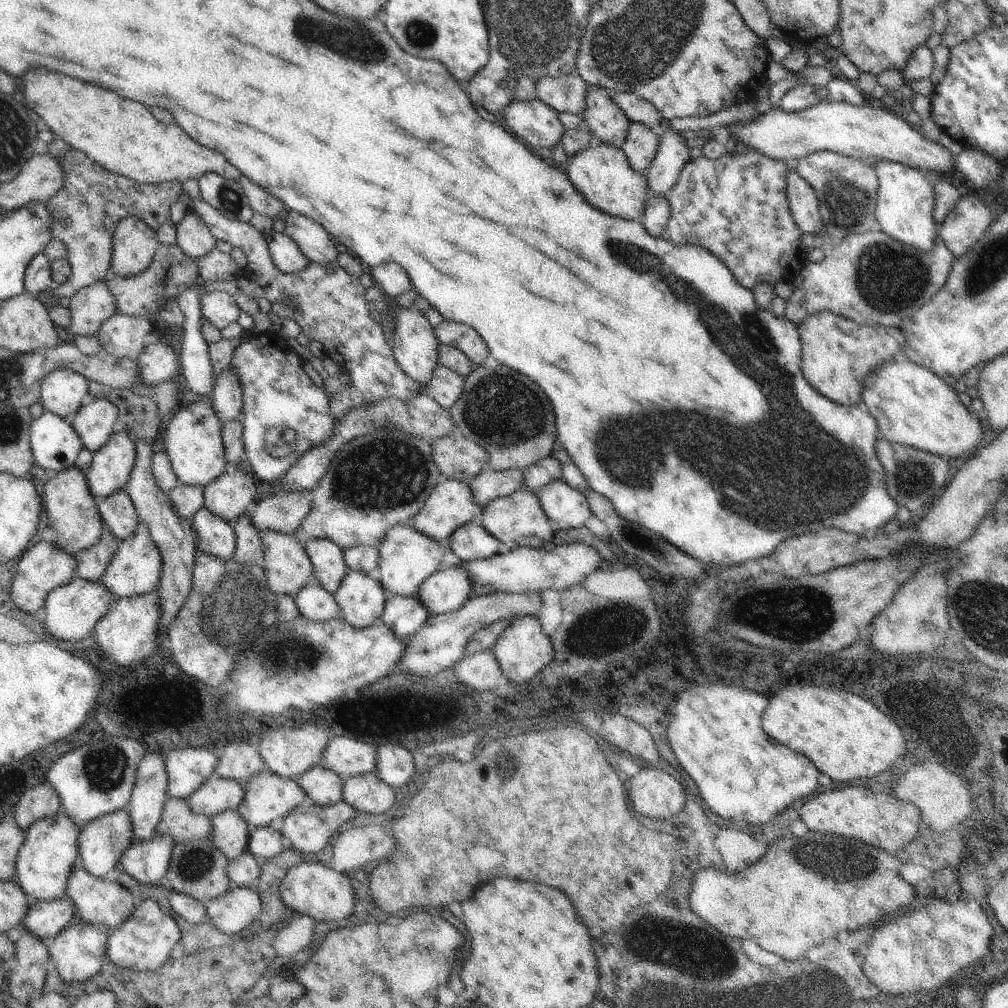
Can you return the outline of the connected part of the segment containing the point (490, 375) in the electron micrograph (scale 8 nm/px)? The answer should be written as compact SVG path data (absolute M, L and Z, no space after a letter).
M482 366L476 368L472 374L465 378L463 392L456 400L456 405L449 410L454 422L455 431L480 446L488 454L487 467L494 471L518 469L520 471L530 468L544 458L550 457L554 442L556 442L556 418L554 408L544 396L542 388L538 388L528 376L504 366Z

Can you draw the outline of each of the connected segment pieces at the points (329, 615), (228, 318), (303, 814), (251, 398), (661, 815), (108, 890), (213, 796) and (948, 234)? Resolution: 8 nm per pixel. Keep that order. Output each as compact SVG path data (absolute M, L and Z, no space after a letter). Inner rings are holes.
M308 582L293 599L306 619L325 623L340 618L341 608L335 596L322 588L318 582Z
M214 291L202 294L201 314L206 321L222 331L238 321L240 310L228 292Z
M305 799L296 808L293 808L285 817L281 831L284 838L288 838L293 848L297 851L310 854L311 857L317 857L323 854L329 838L337 831L340 825L346 824L350 819L354 819L357 810L353 809L350 804L342 800L336 804L326 806L317 805L312 799Z
M262 332L242 342L232 354L232 368L240 378L242 388L241 422L244 454L249 460L249 472L260 483L274 483L281 480L286 472L308 450L324 444L335 427L330 412L329 396L318 388L304 371L304 361L295 350L276 332ZM278 428L278 434L294 432L296 448L290 456L274 458L266 450L266 432Z
M652 768L640 769L627 791L630 808L648 818L662 820L680 814L690 796L676 778Z
M84 867L78 870L72 869L67 880L66 896L74 901L77 908L76 917L81 920L82 924L103 924L110 930L116 930L135 911L131 890L118 881L106 881L102 877L95 877Z
M212 777L188 799L195 813L213 818L228 809L236 809L244 795L244 785L236 780Z
M964 195L949 210L937 232L957 259L979 242L993 220L984 202L980 202L974 195Z

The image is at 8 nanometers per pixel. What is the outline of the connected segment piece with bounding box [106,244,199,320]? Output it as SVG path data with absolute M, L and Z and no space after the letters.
M159 244L152 264L146 268L146 271L132 278L109 276L106 284L116 300L116 314L152 320L157 317L160 308L167 300L177 300L184 290L197 287L198 279L199 270L195 258L187 256L177 244L174 246Z

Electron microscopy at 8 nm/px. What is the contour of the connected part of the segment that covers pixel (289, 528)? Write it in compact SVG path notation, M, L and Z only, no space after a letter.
M312 490L278 491L275 496L254 503L250 516L261 531L295 536L301 522L312 510Z

